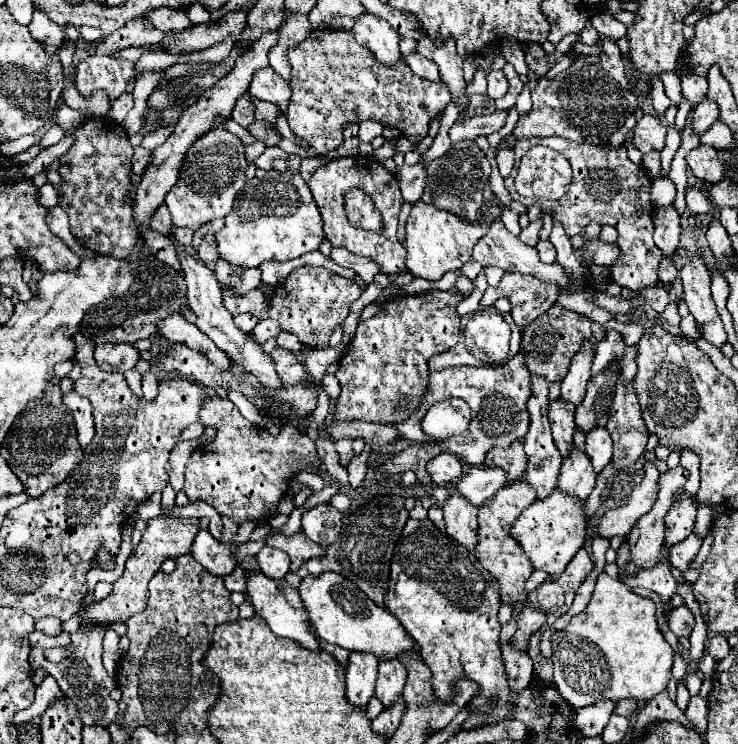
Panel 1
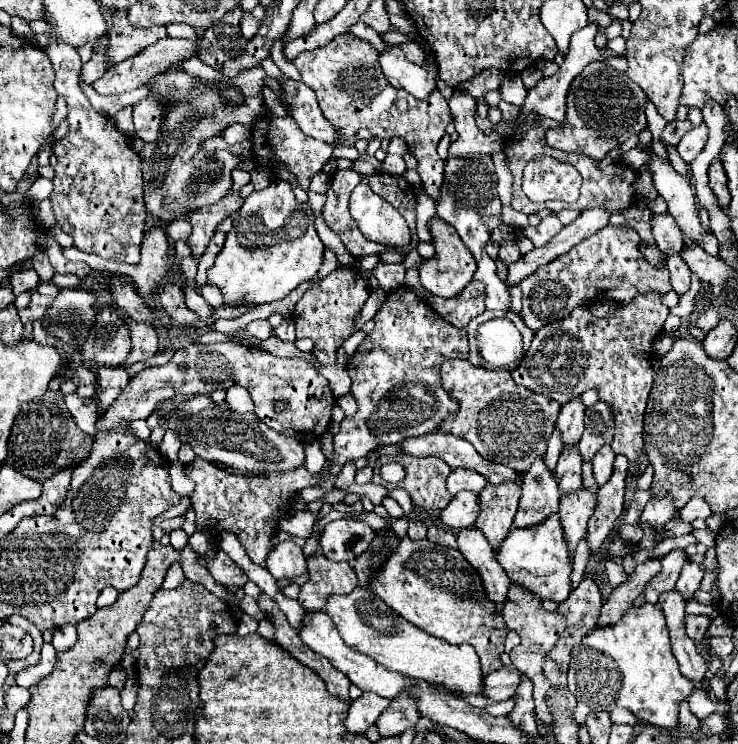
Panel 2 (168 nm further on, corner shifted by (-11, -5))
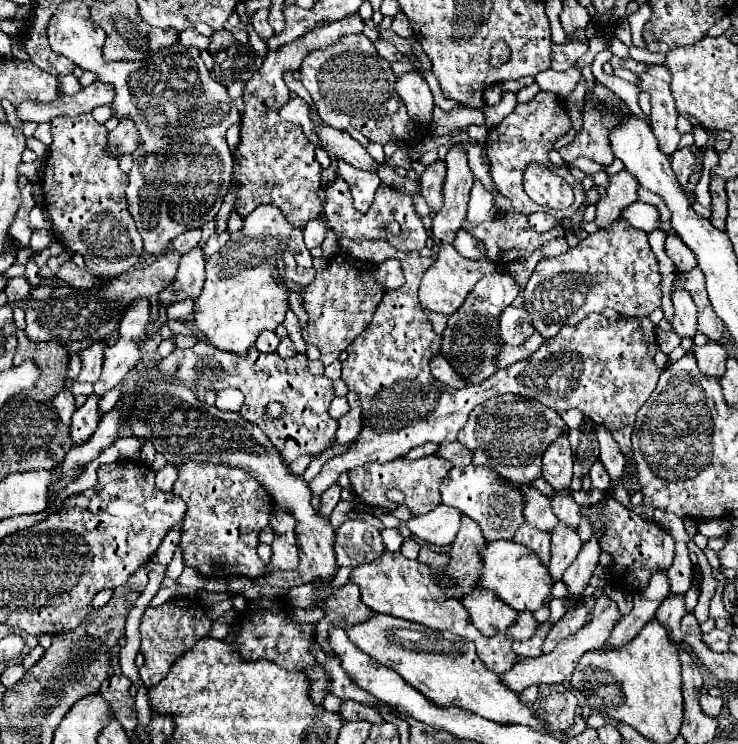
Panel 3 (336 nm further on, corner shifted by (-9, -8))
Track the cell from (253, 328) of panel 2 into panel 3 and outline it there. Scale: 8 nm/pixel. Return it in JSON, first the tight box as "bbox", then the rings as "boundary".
{"bbox":[255,330,279,352],"boundary":[[[263,330],[263,332],[259,332],[259,336],[257,336],[255,348],[261,350],[261,352],[275,352],[277,344],[279,344],[277,334],[275,334],[275,332],[269,332],[269,330]]]}

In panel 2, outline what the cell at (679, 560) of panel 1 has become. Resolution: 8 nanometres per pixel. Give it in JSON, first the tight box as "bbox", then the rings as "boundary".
{"bbox":[675,561,705,601],"boundary":[[[687,561],[683,565],[683,571],[681,571],[681,577],[679,577],[677,585],[675,585],[675,591],[679,591],[685,601],[691,601],[695,591],[699,589],[699,583],[701,583],[703,575],[705,575],[705,571],[703,571],[701,563]]]}

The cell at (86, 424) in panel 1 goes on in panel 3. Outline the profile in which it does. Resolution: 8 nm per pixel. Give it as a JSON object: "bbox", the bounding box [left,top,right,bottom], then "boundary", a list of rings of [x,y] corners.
{"bbox":[53,388,77,426],"boundary":[[[67,388],[61,390],[61,392],[53,398],[53,406],[57,408],[59,418],[63,420],[63,424],[71,426],[71,416],[73,416],[73,412],[77,410],[77,406],[75,406],[75,402],[73,402],[73,394],[71,394]]]}

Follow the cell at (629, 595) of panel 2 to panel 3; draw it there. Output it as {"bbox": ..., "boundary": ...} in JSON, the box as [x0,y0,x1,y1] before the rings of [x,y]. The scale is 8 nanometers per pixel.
{"bbox":[501,596,621,694],"boundary":[[[605,596],[597,598],[597,600],[595,600],[595,608],[593,608],[593,616],[591,616],[591,620],[589,620],[581,630],[577,630],[577,632],[571,634],[569,638],[561,640],[561,644],[557,644],[557,648],[555,648],[551,654],[543,654],[543,656],[539,656],[539,658],[523,658],[521,662],[515,664],[515,668],[511,668],[511,670],[507,670],[505,674],[501,674],[501,682],[507,684],[507,688],[513,690],[515,694],[519,694],[521,690],[525,690],[525,688],[529,688],[529,686],[543,686],[543,684],[549,684],[549,686],[551,686],[551,684],[561,684],[561,682],[565,682],[565,680],[571,676],[577,660],[579,660],[587,650],[597,650],[597,648],[601,648],[601,646],[605,644],[605,640],[609,638],[609,632],[613,630],[613,626],[619,624],[619,620],[621,620],[619,606],[617,606],[611,598],[605,598]]]}

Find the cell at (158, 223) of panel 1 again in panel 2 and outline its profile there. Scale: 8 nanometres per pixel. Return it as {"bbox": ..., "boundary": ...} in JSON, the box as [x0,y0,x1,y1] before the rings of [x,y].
{"bbox":[167,219,191,241],"boundary":[[[187,219],[173,221],[171,225],[167,225],[167,235],[169,235],[173,241],[187,241],[189,235],[191,235],[191,223],[189,223]]]}

